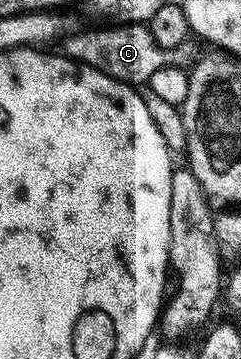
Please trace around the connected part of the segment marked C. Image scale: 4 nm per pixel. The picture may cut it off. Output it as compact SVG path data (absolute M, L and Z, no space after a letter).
M131 23L125 26L112 27L114 28L110 30L102 28L98 32L86 32L82 36L71 35L63 43L63 55L67 56L69 60L77 60L80 64L90 66L110 78L122 81L124 84L147 85L154 70L169 63L169 53L155 44L150 30L144 24Z

